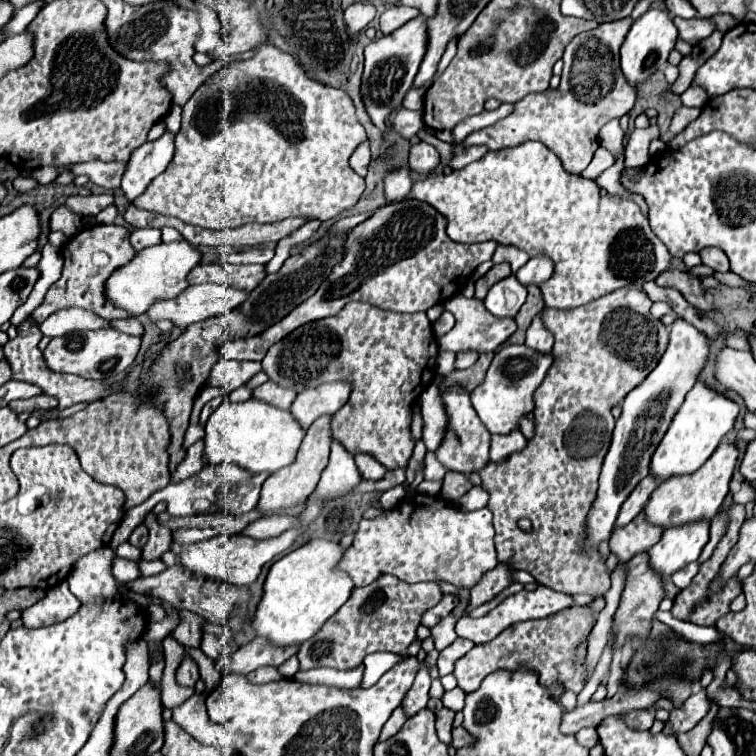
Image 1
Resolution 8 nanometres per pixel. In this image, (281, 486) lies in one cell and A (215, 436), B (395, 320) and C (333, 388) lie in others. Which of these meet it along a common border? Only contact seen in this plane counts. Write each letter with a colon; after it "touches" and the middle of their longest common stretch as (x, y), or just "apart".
A: touches (294, 456)
B: touches (330, 427)
C: touches (318, 417)

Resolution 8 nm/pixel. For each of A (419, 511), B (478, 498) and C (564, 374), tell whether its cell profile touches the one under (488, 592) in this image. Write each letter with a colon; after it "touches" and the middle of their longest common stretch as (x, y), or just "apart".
A: touches (482, 576)
B: apart
C: touches (506, 565)

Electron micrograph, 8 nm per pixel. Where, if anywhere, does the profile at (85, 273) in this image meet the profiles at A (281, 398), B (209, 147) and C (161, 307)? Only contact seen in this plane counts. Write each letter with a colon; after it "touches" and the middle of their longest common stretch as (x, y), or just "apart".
A: apart
B: apart
C: apart

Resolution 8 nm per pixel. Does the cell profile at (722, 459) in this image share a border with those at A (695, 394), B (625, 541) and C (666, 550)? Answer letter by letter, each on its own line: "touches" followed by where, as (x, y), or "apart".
A: touches (697, 469)
B: touches (650, 522)
C: touches (688, 523)

